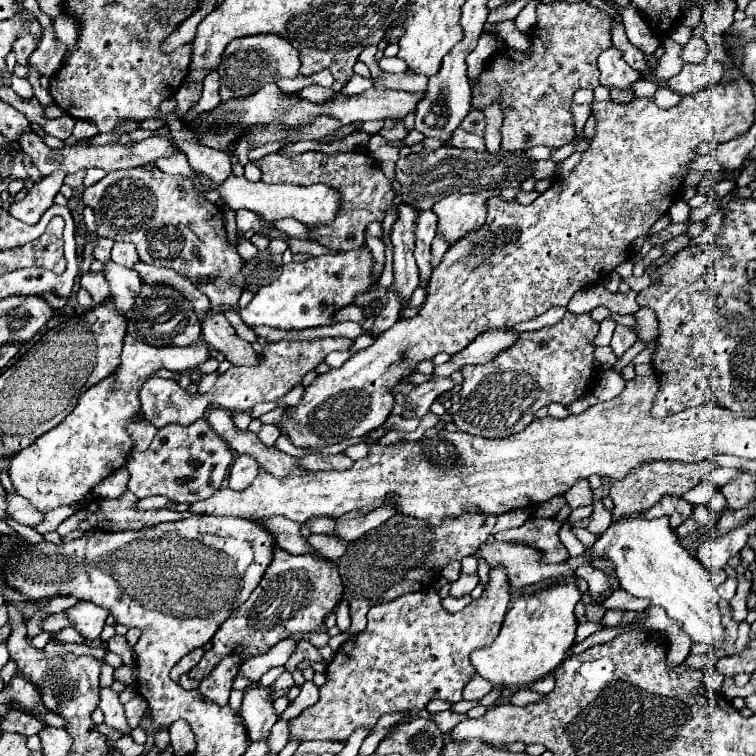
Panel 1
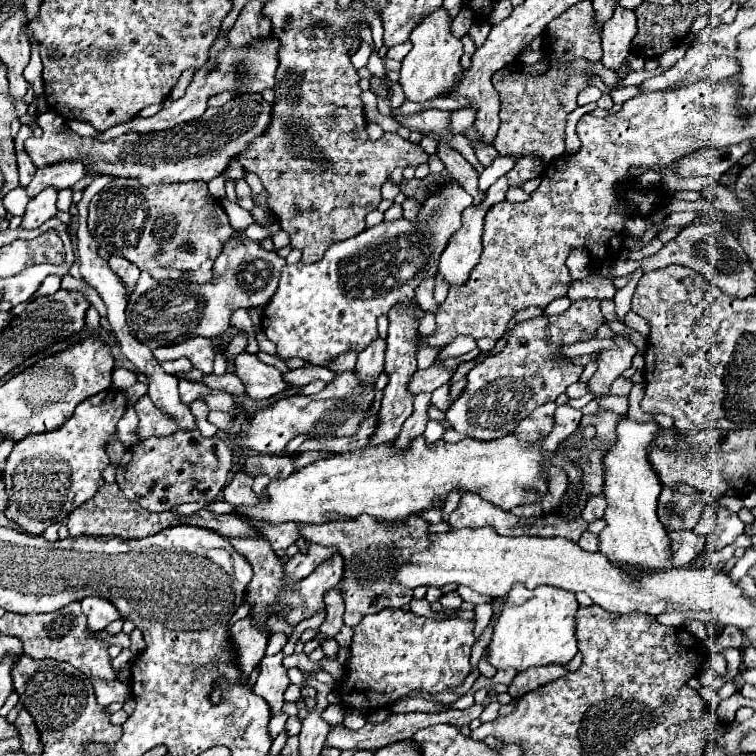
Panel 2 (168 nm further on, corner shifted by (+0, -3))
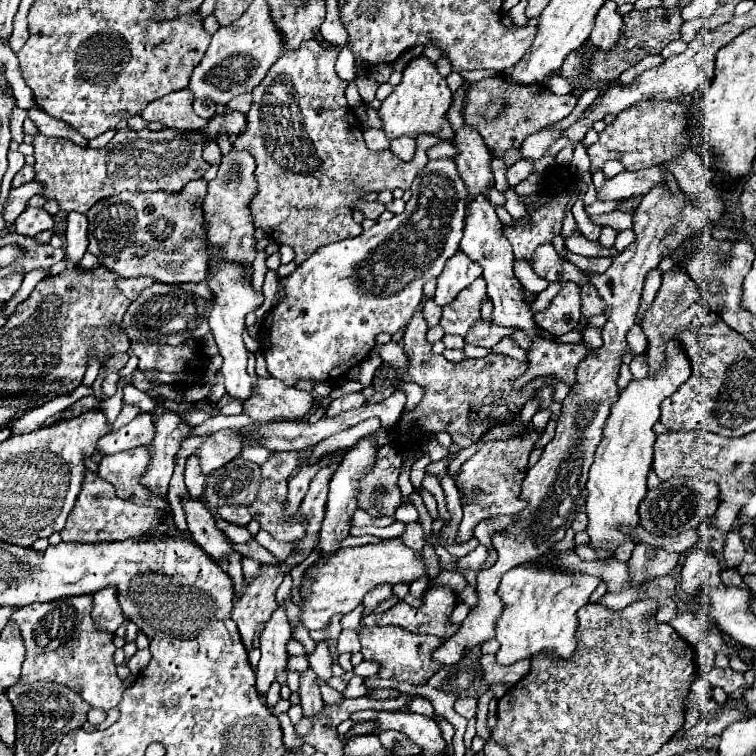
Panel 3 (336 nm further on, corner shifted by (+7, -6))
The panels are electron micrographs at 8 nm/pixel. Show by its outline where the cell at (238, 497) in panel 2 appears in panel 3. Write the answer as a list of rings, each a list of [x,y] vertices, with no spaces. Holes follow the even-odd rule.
[[[222,505],[218,509],[218,515],[236,525],[248,525],[252,521],[252,515],[248,513],[248,507],[244,505]]]

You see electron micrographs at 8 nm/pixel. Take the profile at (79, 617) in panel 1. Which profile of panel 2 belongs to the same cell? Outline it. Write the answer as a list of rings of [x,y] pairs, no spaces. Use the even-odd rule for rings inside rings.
[[[89,596],[81,602],[81,606],[83,606],[83,614],[87,616],[89,628],[95,632],[103,630],[109,622],[121,618],[119,610],[107,598],[101,596]]]

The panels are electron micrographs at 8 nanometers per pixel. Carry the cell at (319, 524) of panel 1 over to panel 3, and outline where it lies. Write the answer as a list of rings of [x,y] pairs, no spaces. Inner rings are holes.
[[[218,517],[216,525],[234,543],[246,543],[246,541],[254,539],[252,533],[246,527],[242,527],[242,525],[228,525],[228,521],[224,521],[222,517]]]

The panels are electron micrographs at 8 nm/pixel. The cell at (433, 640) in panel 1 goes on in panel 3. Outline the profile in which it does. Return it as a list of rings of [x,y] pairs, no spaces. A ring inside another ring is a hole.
[[[372,625],[372,627],[358,627],[356,629],[360,643],[362,643],[362,655],[366,661],[374,661],[380,665],[378,677],[380,679],[396,679],[396,681],[408,681],[412,685],[426,685],[428,679],[438,673],[442,667],[438,661],[432,661],[432,653],[444,645],[444,637],[432,637],[432,635],[420,635],[420,633],[408,633],[408,629],[400,629],[398,625]]]

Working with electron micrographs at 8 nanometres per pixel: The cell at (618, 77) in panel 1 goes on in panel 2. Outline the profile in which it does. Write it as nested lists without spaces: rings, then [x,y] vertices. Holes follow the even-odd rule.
[[[615,6],[611,22],[607,22],[603,26],[603,34],[601,34],[603,58],[601,58],[601,62],[611,70],[617,70],[619,66],[623,66],[631,52],[629,44],[635,34],[637,34],[635,14],[621,6]]]

